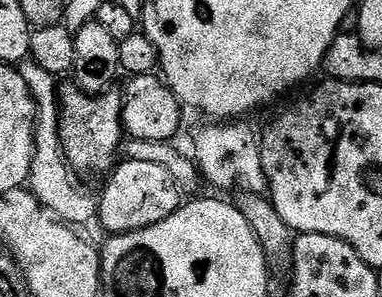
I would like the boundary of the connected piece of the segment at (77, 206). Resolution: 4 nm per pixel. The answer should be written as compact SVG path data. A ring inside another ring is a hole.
M24 60L18 63L19 75L29 84L35 97L35 155L31 165L29 189L35 199L56 218L72 227L87 226L97 218L97 198L82 186L80 179L67 163L67 157L59 135L59 91L55 86L56 75L45 72L36 62Z

